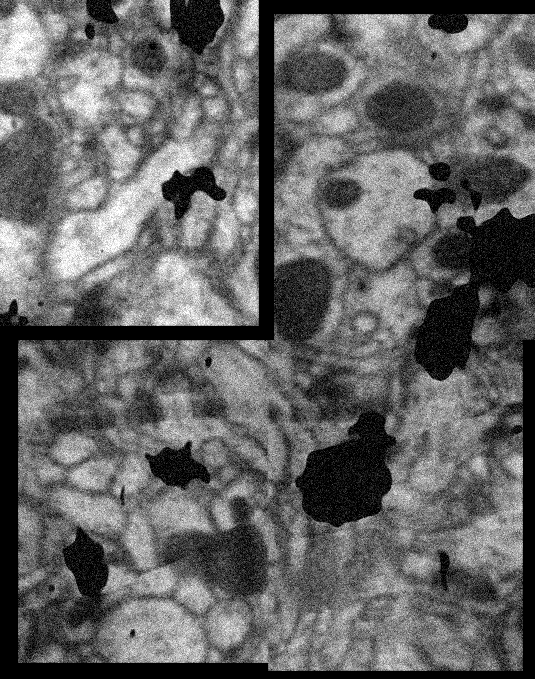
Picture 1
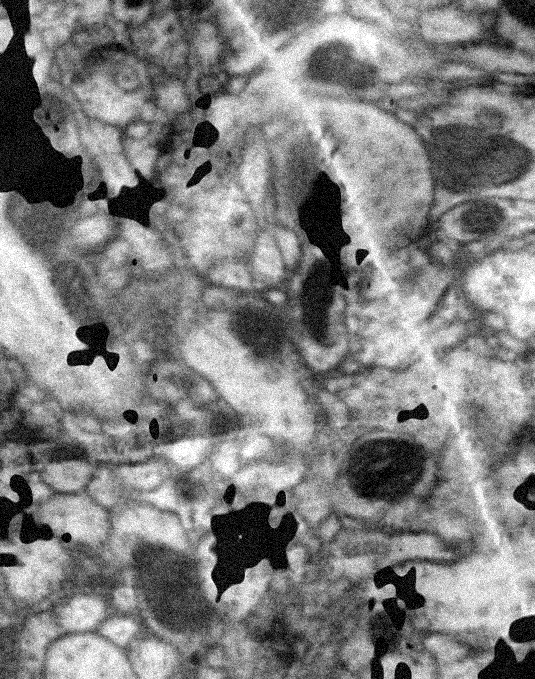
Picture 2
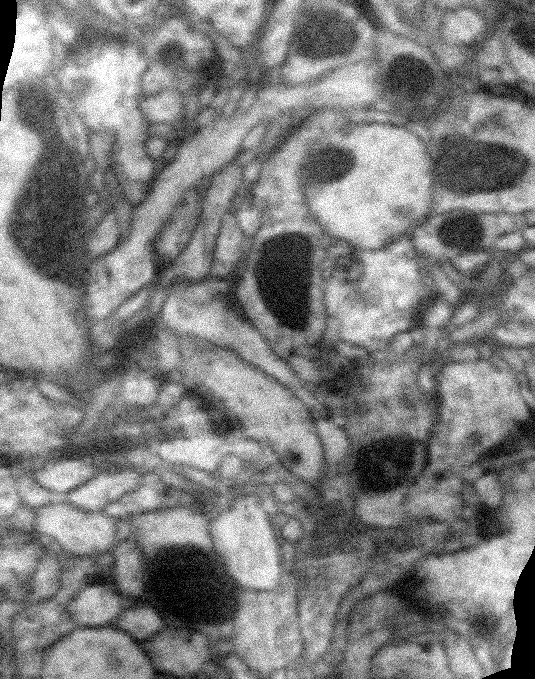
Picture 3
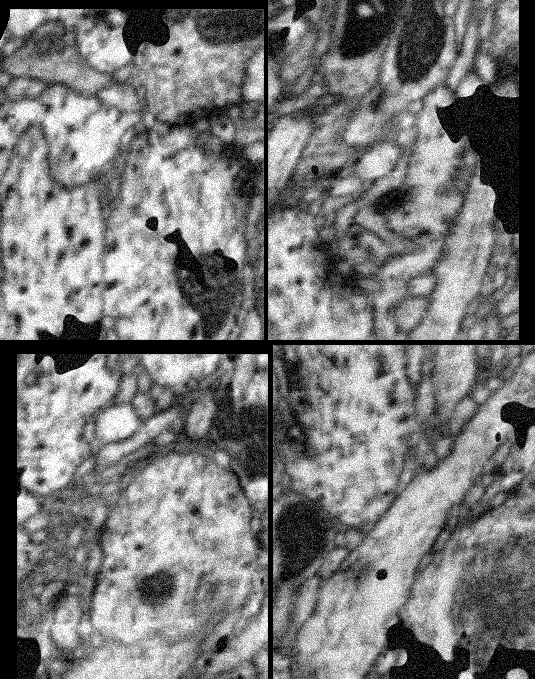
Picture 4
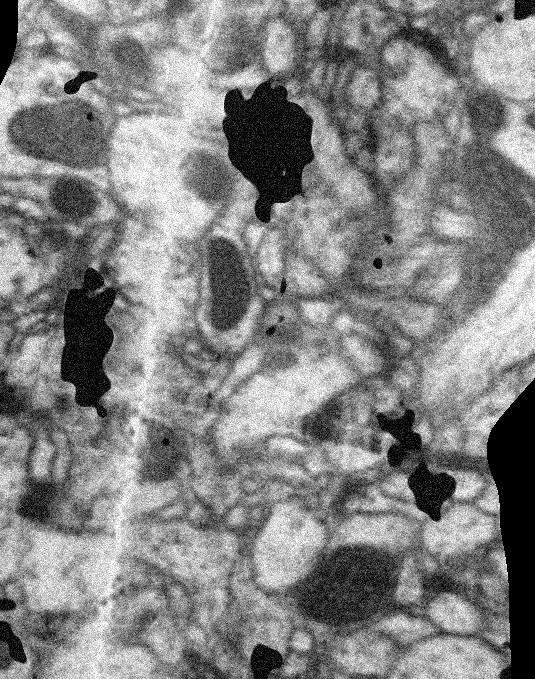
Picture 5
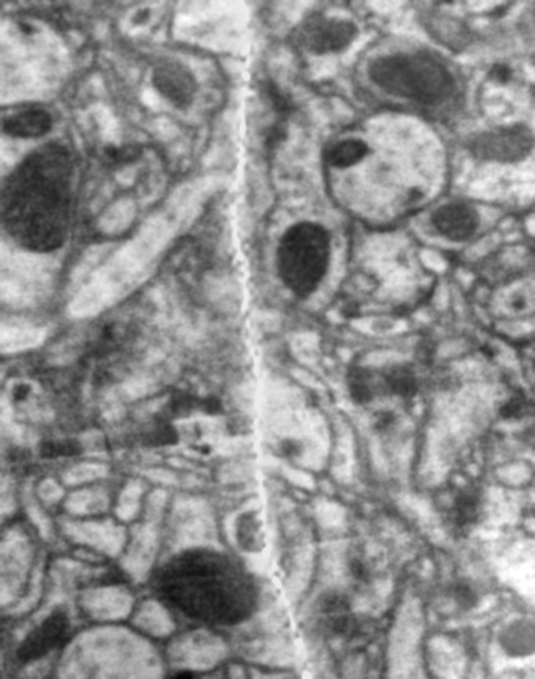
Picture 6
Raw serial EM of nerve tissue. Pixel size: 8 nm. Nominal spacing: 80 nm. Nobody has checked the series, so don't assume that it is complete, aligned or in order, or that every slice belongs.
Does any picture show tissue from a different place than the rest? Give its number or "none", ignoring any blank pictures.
4

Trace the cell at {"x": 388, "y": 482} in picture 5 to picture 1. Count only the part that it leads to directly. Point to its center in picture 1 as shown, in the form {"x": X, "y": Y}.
{"x": 94, "y": 475}

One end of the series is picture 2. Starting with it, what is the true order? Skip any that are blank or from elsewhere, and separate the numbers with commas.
2, 5, 3, 1, 6

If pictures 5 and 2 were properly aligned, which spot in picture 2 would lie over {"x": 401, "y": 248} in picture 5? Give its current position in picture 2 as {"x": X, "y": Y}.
{"x": 143, "y": 236}

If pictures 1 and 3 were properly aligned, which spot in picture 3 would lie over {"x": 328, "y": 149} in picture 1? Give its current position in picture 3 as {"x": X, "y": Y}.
{"x": 335, "y": 118}

